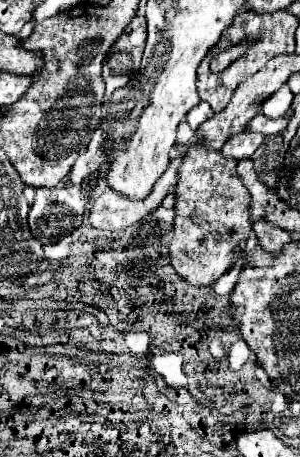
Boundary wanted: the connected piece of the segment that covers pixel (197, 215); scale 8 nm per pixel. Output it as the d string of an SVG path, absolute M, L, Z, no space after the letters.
M191 146L187 150L175 188L175 222L173 222L173 268L193 286L211 286L227 274L237 262L237 250L245 252L245 242L253 230L251 224L251 194L237 174L237 160L225 158L221 150L207 150L205 146Z

